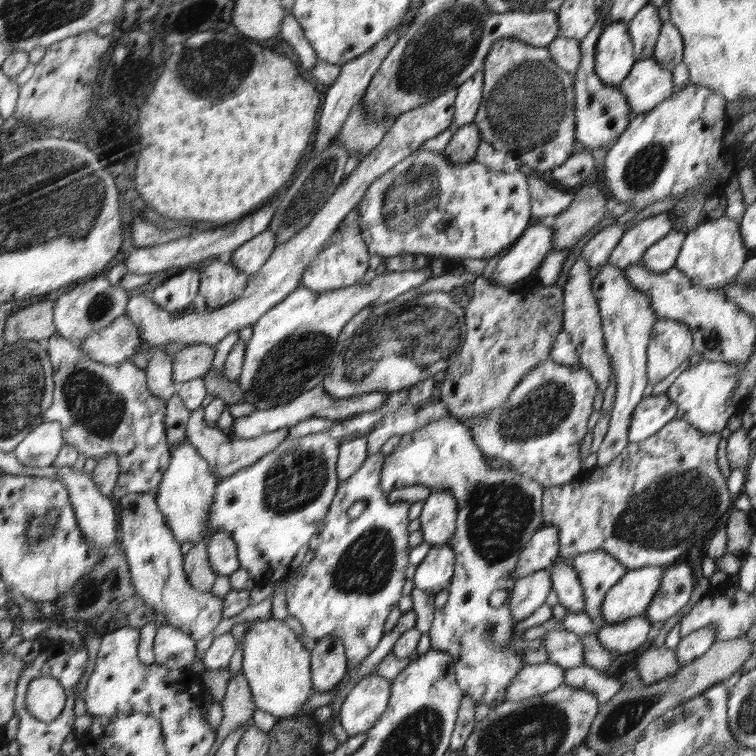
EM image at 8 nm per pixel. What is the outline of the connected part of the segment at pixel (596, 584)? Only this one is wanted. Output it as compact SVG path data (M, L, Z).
M604 551L576 555L572 558L572 563L575 571L579 573L579 580L585 592L583 612L597 628L604 627L606 621L602 620L600 607L607 597L607 592L627 574L626 566Z

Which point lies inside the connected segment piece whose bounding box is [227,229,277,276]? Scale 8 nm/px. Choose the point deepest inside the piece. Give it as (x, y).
(249, 257)

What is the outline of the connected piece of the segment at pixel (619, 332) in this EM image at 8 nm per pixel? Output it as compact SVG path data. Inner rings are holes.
M606 264L596 272L596 276L591 282L601 314L605 351L609 356L613 375L617 382L615 406L609 412L611 416L609 427L599 450L595 452L596 468L606 468L628 444L627 434L632 413L644 398L643 392L648 382L647 346L652 338L653 326L658 320L654 309L651 308L650 297L634 288L625 276L624 270Z

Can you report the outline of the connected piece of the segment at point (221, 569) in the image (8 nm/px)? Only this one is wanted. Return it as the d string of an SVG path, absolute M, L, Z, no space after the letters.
M218 532L206 540L207 555L213 571L220 576L229 576L241 568L235 540L228 532Z

